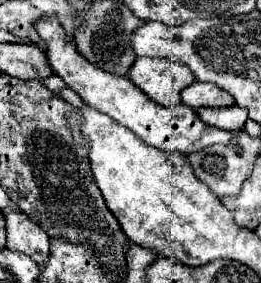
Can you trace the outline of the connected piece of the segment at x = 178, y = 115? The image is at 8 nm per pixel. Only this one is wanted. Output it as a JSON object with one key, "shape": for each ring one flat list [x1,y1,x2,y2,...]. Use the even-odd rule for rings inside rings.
{"shape":[[44,16,34,22,36,32,46,42,46,56,52,66,52,70,90,106,96,108,102,114,108,114,118,124,130,128,138,138,142,138,148,146,154,146,164,152,182,152,192,154,212,144,228,144,236,132,220,132,218,128,212,128,204,124,194,108,188,108,186,104,166,108,156,102,152,102,140,88,136,88,126,76,116,76,110,72,104,72,102,68,90,64,84,60,84,56,78,54,76,44,66,38,66,30,58,22,56,16]]}

